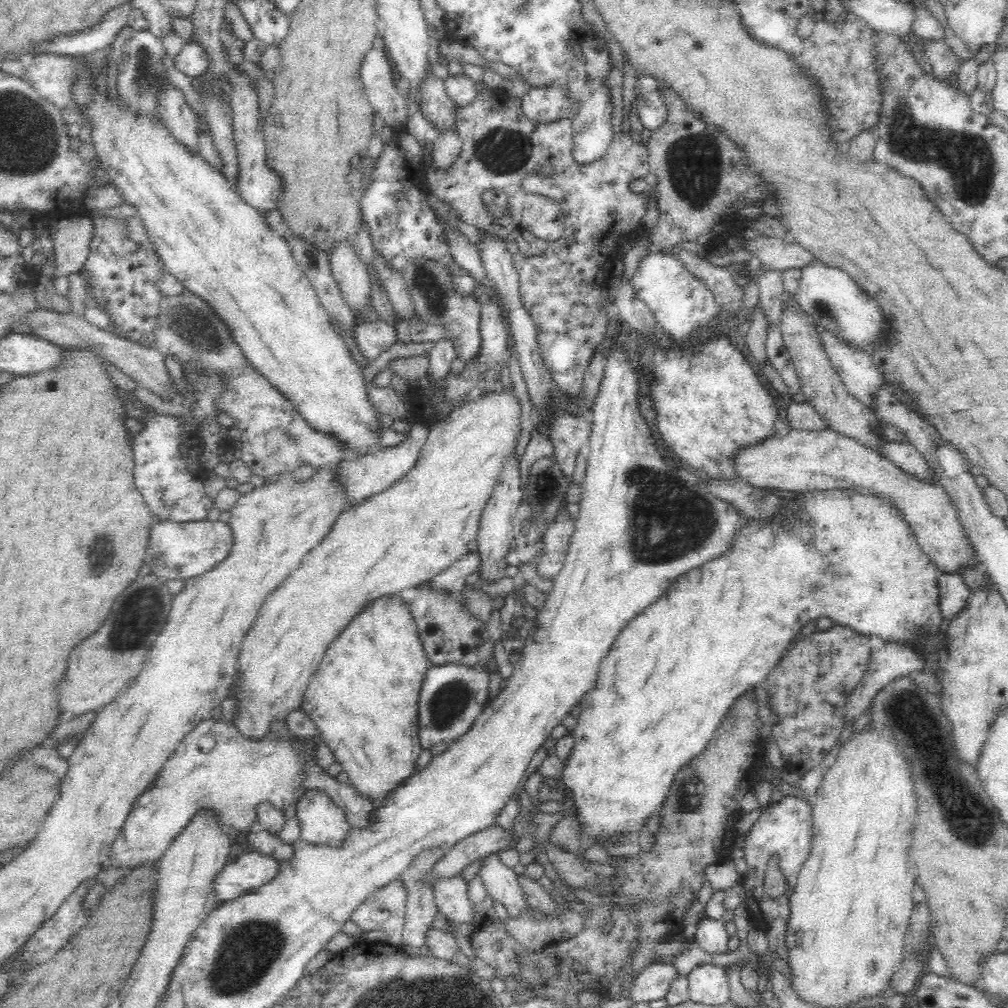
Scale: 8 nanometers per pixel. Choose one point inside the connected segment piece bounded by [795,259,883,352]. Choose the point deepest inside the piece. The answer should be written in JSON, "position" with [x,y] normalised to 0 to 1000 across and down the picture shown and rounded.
{"position":[820,291]}

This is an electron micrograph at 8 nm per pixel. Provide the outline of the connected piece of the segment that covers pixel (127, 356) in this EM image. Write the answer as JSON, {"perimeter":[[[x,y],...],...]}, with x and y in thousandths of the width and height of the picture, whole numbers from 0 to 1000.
{"perimeter":[[[42,305],[23,312],[22,319],[31,331],[38,335],[43,335],[56,343],[82,343],[91,344],[95,350],[99,351],[103,357],[119,366],[127,375],[134,378],[137,383],[149,387],[153,393],[163,396],[163,399],[183,399],[175,397],[179,395],[179,387],[175,385],[175,379],[165,363],[165,357],[158,347],[152,344],[145,345],[138,342],[133,337],[128,337],[123,333],[103,328],[98,324],[88,320],[76,310],[58,310]]]}

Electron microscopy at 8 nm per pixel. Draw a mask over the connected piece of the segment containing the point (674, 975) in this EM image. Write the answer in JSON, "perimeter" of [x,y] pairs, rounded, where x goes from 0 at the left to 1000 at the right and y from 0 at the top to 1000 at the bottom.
{"perimeter":[[[660,953],[639,960],[629,972],[629,983],[626,992],[644,995],[657,992],[665,985],[667,976],[675,970],[675,963],[668,954]]]}

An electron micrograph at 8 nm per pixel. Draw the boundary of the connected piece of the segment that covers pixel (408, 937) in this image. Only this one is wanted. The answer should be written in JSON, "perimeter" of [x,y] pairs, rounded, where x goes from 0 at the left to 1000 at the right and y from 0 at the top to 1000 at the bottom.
{"perimeter":[[[438,835],[436,836],[431,837],[431,839],[425,839],[425,841],[419,841],[417,845],[414,845],[413,849],[406,854],[390,873],[399,878],[402,889],[402,916],[400,917],[399,929],[395,934],[398,940],[401,938],[420,938],[422,921],[435,908],[434,897],[427,875],[427,867],[431,865],[433,857],[440,854],[448,843],[448,839]]]}

